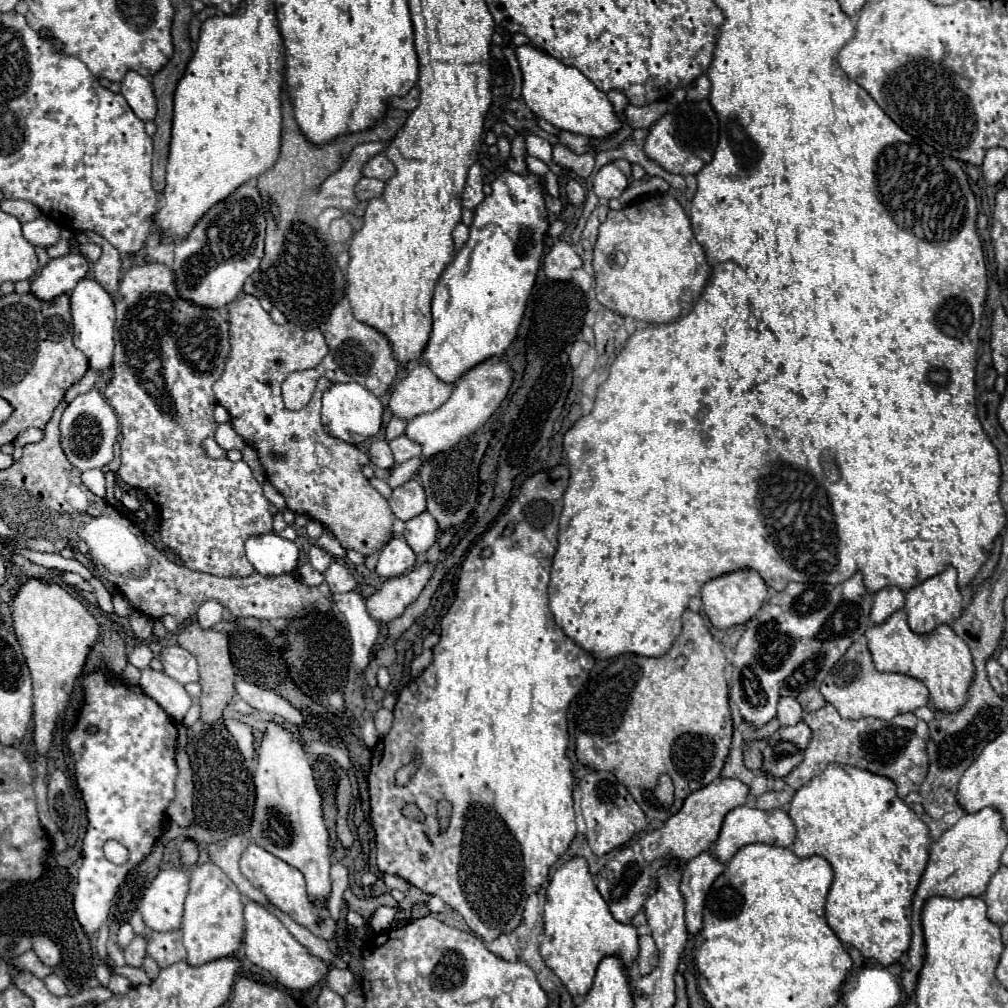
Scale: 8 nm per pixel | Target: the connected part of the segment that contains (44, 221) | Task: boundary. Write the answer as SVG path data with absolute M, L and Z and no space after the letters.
M42 215L30 223L24 223L22 233L36 247L52 247L60 239L60 225L54 219Z

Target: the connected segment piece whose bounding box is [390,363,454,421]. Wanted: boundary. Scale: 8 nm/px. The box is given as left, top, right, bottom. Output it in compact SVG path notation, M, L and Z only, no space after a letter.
M420 363L396 385L390 397L390 409L396 417L410 421L416 415L438 409L450 397L452 389L454 383L440 381L428 365Z

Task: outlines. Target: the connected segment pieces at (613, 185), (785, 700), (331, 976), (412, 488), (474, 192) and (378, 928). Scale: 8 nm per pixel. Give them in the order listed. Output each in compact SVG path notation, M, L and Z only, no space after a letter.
M612 163L604 165L594 177L594 193L600 199L616 199L624 193L626 187L628 187L628 179Z
M782 697L778 701L778 721L780 721L780 725L784 725L784 727L796 725L796 723L802 721L802 715L804 715L804 711L794 697Z
M332 969L332 971L328 973L326 981L328 981L328 987L330 987L332 991L336 991L338 995L346 995L346 993L352 989L352 985L354 985L352 973L350 973L350 971L340 971L340 969Z
M408 481L396 487L388 503L390 503L392 513L402 521L410 521L412 517L426 511L426 495L418 481Z
M480 163L472 165L468 171L468 181L466 187L462 191L462 205L466 209L476 209L484 199L484 191L482 191L482 173L480 173Z
M382 906L378 908L370 919L373 930L378 933L384 933L390 928L390 923L395 919L395 915L399 912L398 907Z

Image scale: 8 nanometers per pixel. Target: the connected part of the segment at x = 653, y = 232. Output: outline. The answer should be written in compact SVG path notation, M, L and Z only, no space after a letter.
M656 195L620 211L610 211L606 221L600 225L592 265L596 273L596 299L606 309L646 325L670 323L690 313L710 277L704 251L692 235L690 219L686 217L680 203L670 195Z

